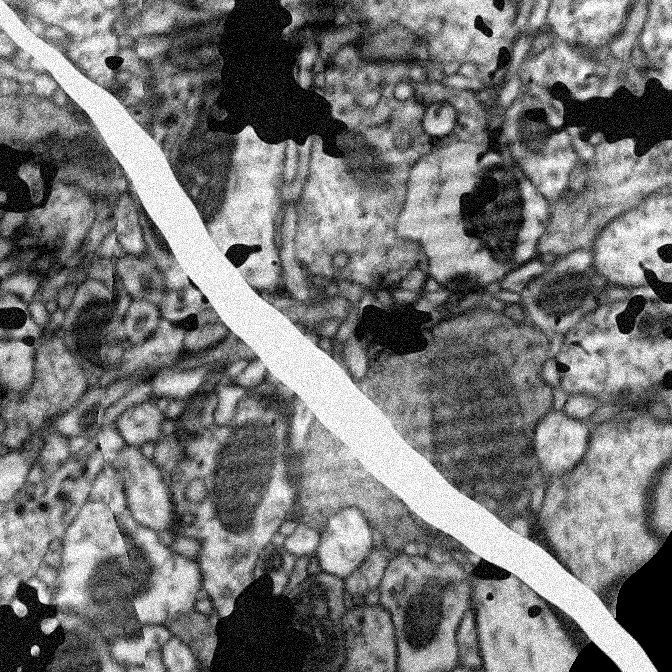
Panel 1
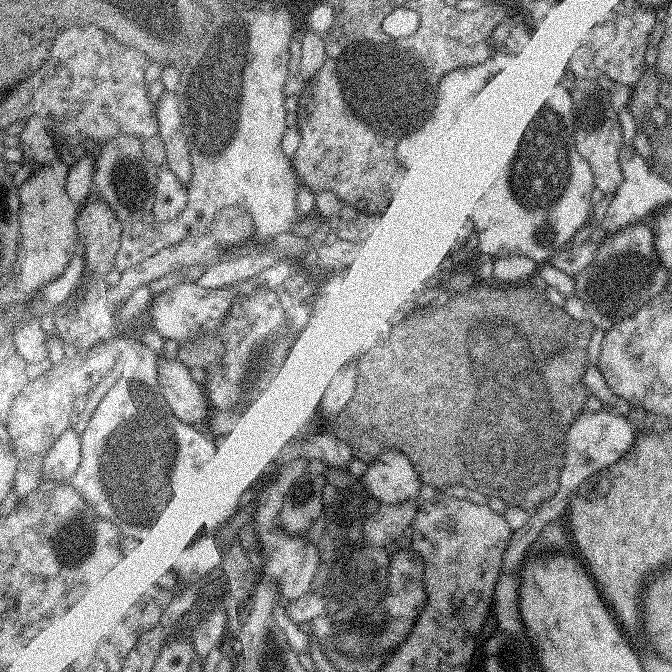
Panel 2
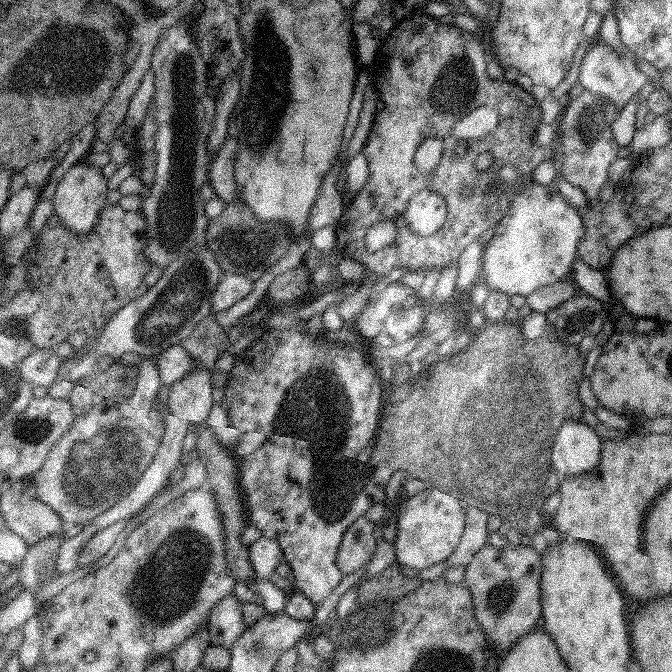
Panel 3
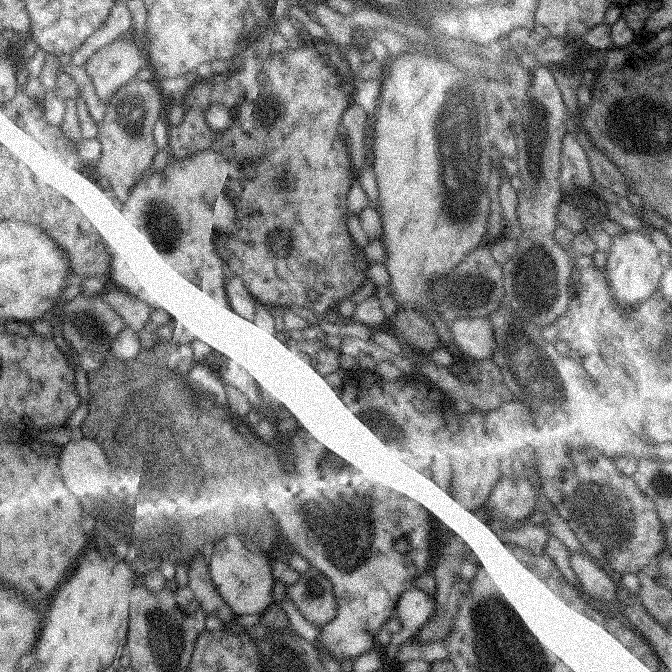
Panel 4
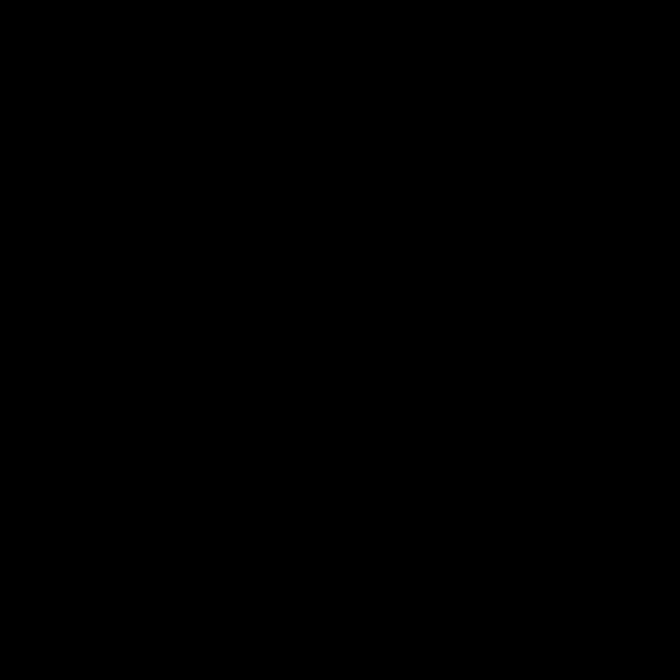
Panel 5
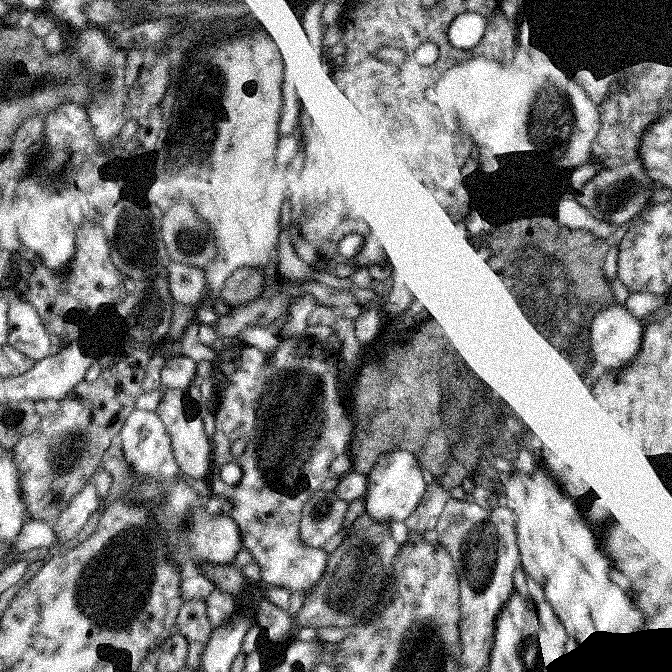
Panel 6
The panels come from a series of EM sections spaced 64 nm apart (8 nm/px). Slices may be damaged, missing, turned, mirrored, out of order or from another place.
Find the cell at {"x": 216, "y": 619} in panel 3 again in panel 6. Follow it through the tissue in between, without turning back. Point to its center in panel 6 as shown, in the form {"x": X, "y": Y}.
{"x": 195, "y": 624}

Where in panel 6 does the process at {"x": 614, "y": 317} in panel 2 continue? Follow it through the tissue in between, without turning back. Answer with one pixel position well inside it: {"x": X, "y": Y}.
{"x": 616, "y": 194}

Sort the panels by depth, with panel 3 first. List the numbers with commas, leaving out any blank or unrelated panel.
3, 4, 6, 1, 2

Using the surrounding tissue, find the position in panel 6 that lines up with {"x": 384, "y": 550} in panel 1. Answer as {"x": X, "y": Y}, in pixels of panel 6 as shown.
{"x": 438, "y": 496}

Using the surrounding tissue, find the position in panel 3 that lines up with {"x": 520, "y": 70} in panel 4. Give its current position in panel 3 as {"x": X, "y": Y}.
{"x": 207, "y": 23}

